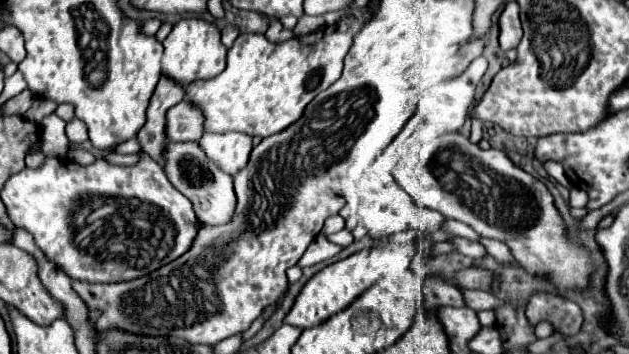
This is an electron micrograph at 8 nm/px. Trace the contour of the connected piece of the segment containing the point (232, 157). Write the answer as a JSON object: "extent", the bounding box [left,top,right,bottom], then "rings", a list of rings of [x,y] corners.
{"extent":[199,133,253,175],"rings":[[[203,133],[199,145],[205,149],[207,157],[217,161],[229,175],[235,175],[247,165],[253,149],[251,137],[245,133]]]}

